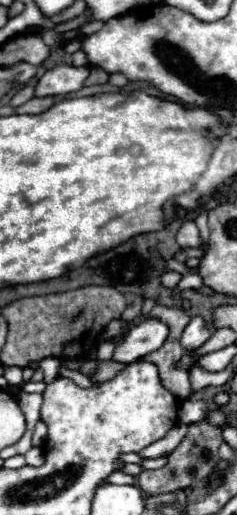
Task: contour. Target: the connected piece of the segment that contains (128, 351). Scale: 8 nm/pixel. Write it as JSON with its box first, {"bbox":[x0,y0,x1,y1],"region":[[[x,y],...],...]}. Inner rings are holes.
{"bbox":[112,316,170,364],"region":[[[148,316],[144,322],[136,324],[134,328],[128,330],[126,340],[116,348],[112,360],[130,364],[150,352],[156,352],[166,342],[168,332],[170,330],[162,320]]]}

